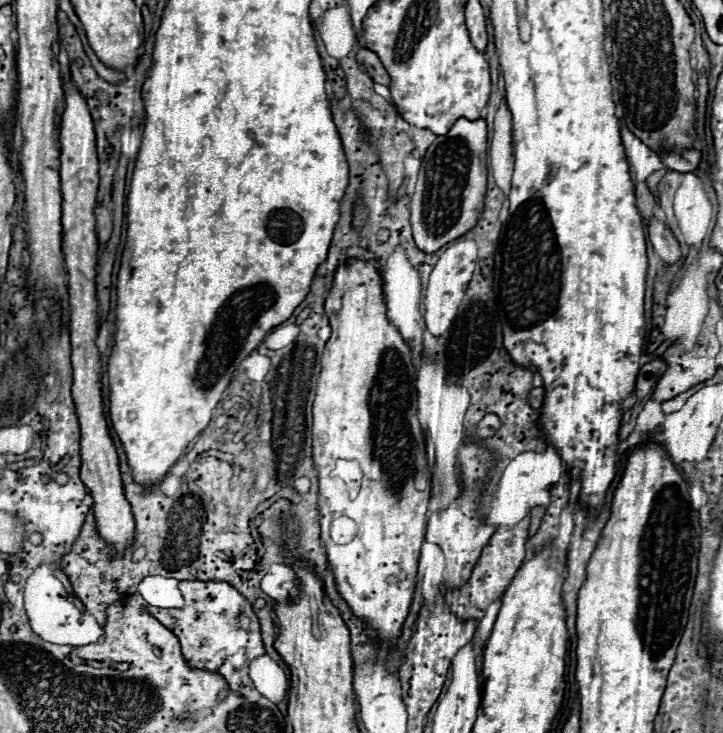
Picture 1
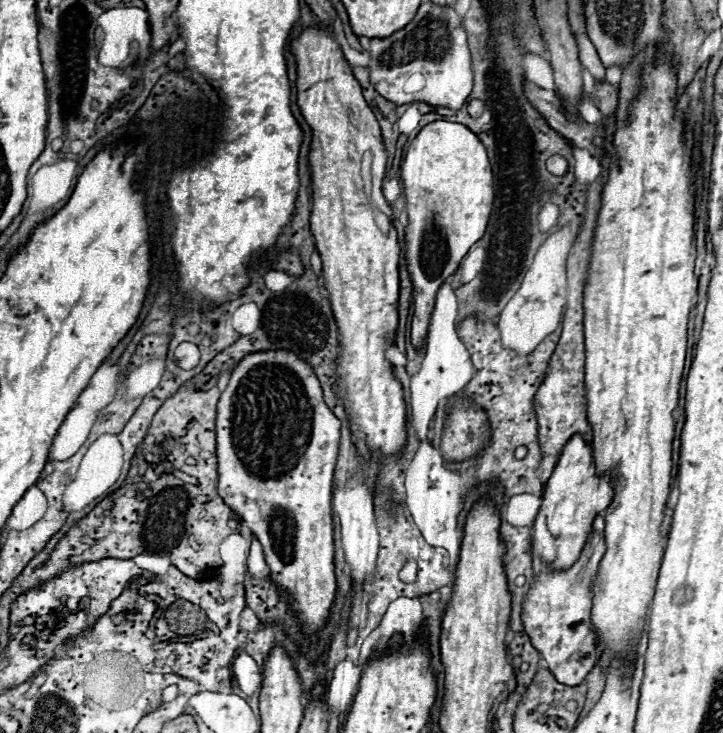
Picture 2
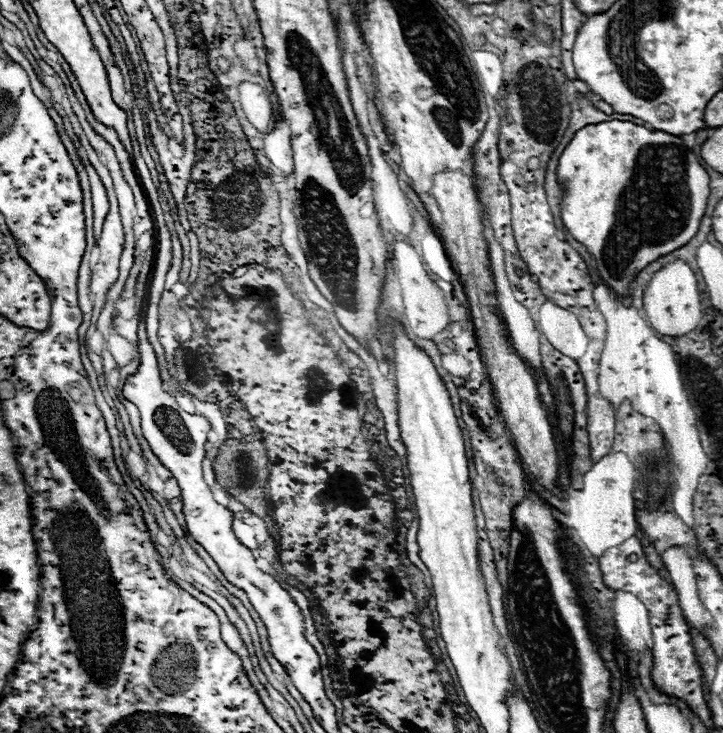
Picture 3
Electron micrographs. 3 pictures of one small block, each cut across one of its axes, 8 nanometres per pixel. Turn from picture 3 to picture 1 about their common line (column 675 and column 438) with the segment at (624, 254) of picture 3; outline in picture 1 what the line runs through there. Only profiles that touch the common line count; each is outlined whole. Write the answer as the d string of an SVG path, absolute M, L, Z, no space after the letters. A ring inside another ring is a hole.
M460 118L444 136L438 136L426 150L422 158L422 166L418 172L418 182L416 190L412 194L410 202L410 224L412 224L412 234L416 246L432 254L446 246L452 240L462 238L466 232L470 232L476 222L482 216L484 208L484 196L486 196L486 148L488 148L488 128L484 120L464 120Z

